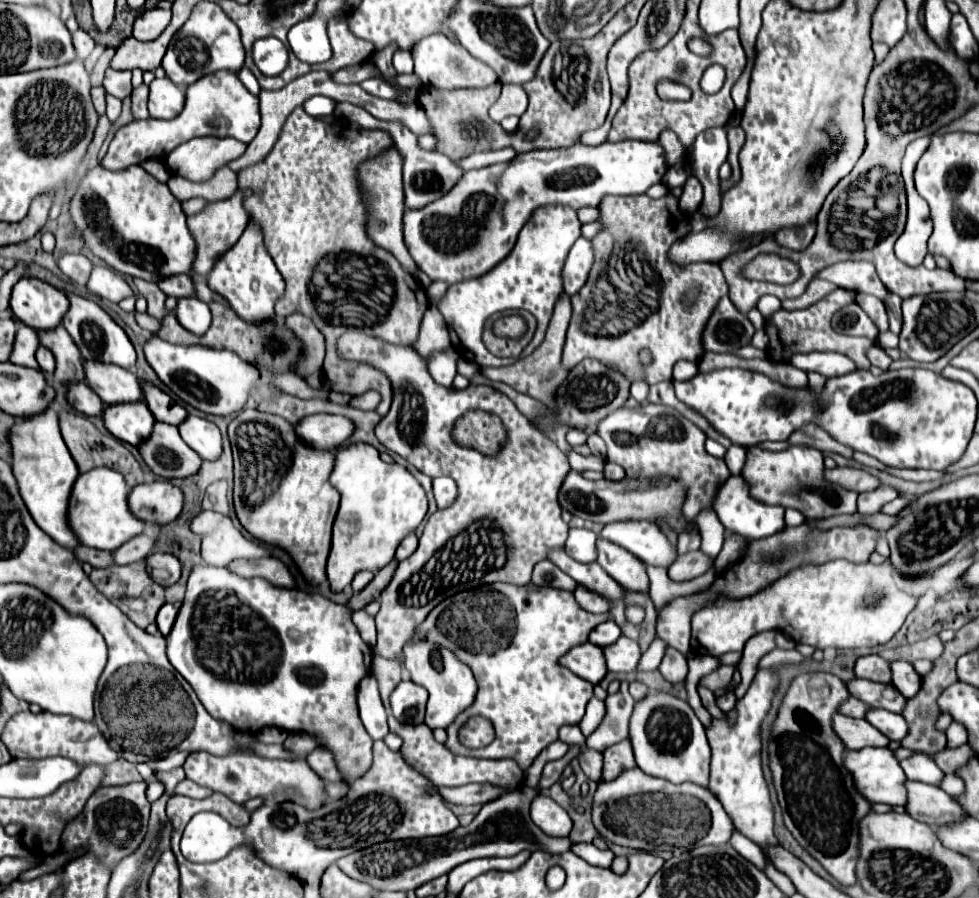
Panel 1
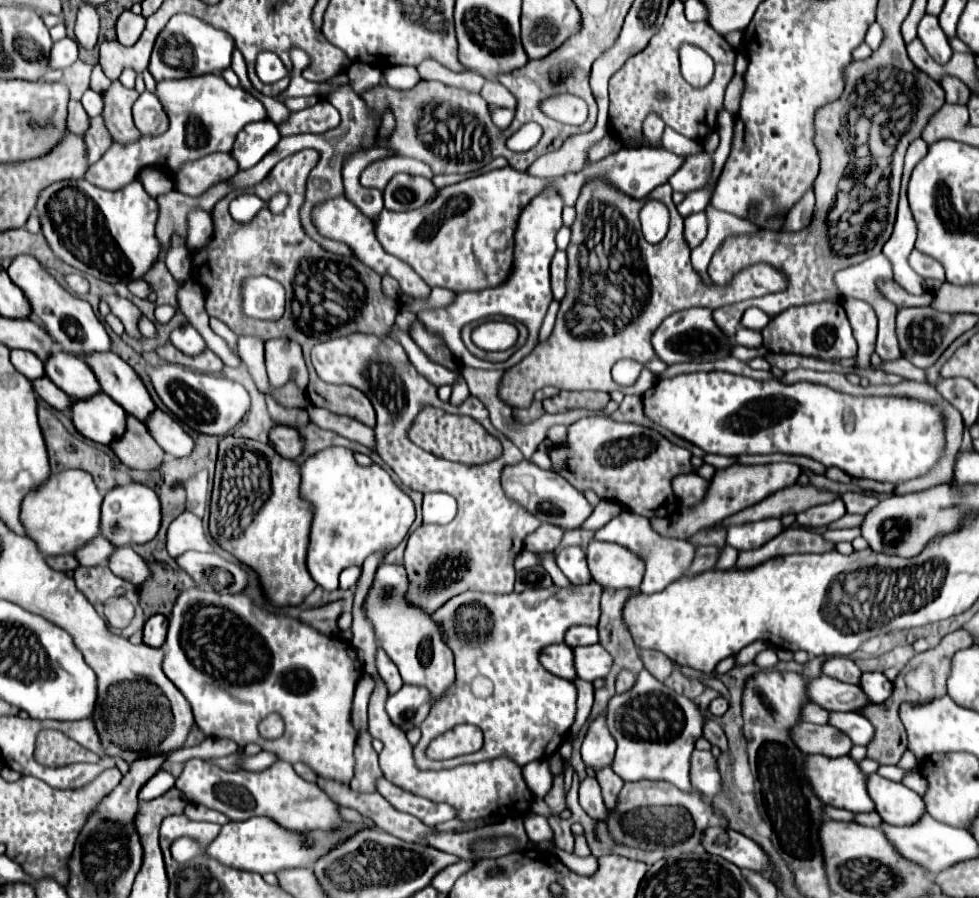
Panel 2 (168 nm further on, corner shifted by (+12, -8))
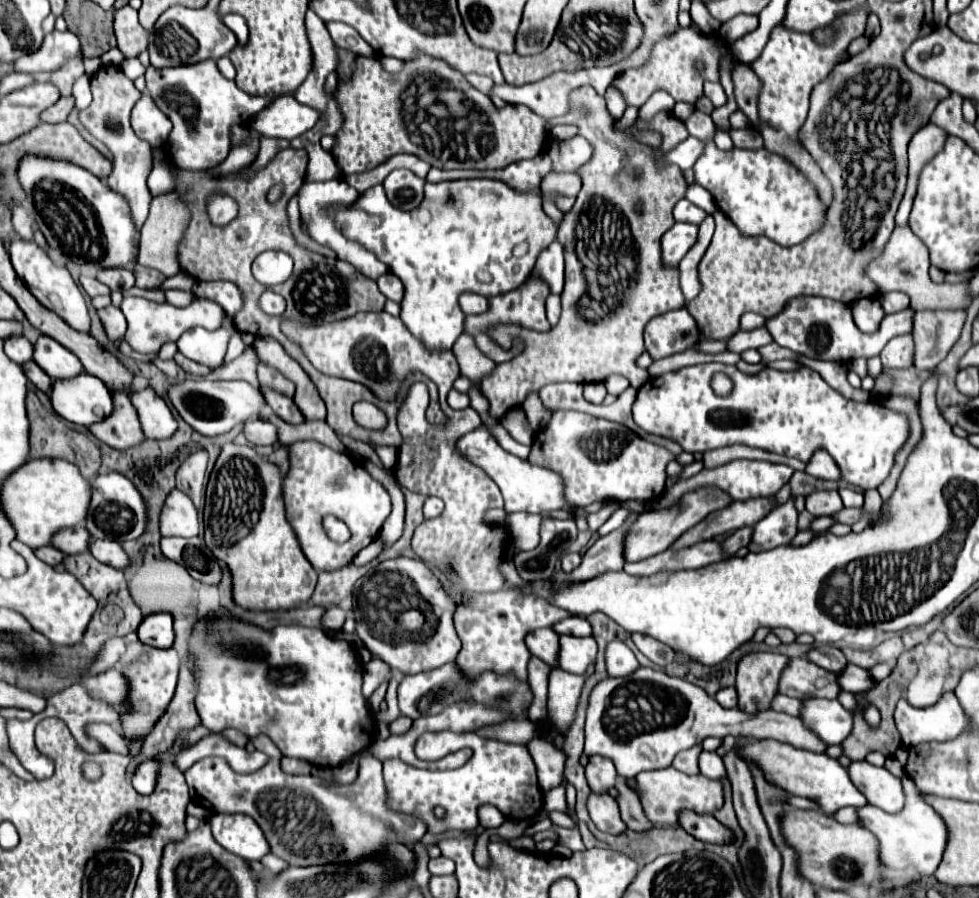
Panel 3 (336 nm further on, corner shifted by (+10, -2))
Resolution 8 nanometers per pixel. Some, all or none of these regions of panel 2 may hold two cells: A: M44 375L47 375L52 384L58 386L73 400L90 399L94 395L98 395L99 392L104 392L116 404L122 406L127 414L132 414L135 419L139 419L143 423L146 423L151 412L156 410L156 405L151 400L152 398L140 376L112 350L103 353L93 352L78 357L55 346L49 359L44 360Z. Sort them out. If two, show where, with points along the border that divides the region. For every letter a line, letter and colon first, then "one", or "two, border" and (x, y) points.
A: two, border (79, 357), (94, 374), (102, 391)

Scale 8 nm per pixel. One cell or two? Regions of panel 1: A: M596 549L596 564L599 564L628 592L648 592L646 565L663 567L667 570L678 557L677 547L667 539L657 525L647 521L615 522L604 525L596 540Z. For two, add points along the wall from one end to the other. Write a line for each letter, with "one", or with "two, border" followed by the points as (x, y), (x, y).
A: two, border (599, 537), (630, 551), (645, 565)

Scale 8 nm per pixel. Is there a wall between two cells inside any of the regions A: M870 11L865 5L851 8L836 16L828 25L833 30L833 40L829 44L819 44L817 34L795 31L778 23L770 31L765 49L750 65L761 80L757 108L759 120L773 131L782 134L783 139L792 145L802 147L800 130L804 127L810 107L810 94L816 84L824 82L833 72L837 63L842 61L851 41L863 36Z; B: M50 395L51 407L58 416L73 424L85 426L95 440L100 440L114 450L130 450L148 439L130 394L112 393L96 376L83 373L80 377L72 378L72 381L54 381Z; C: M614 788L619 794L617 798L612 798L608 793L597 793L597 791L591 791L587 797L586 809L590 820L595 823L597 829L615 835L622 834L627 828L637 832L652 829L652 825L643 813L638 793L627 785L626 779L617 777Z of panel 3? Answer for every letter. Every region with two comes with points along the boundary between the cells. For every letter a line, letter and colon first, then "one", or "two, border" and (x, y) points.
A: one
B: two, border (112, 393), (112, 412), (102, 421), (93, 424), (88, 429)
C: two, border (616, 798), (620, 819), (627, 827)

